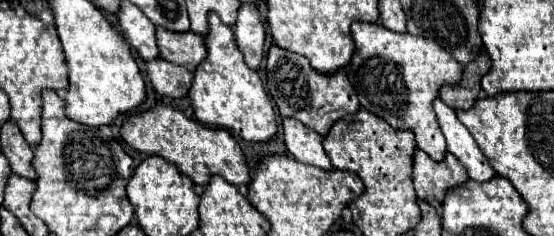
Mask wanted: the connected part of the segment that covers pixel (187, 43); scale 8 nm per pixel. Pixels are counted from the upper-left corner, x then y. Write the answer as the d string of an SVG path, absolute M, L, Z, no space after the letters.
M157 26L155 36L157 36L159 56L167 58L169 62L179 62L179 66L195 68L207 54L203 46L203 36L195 34L193 30L171 32Z

